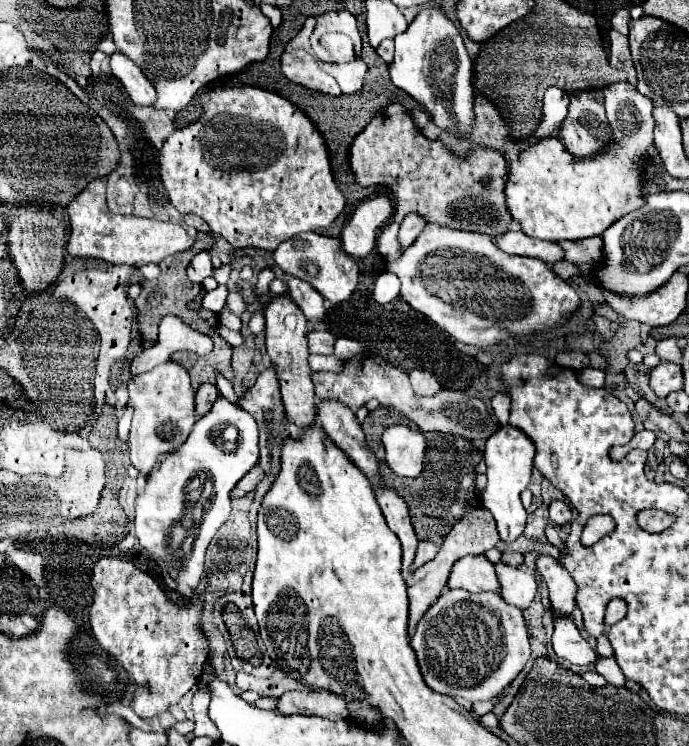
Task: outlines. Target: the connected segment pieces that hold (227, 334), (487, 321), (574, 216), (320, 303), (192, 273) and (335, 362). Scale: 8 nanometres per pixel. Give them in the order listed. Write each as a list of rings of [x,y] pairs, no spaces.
[[[220,325],[217,332],[225,339],[233,348],[243,345],[245,340],[243,339],[239,331],[230,330],[227,327]]]
[[[429,223],[429,227],[419,233],[415,243],[403,253],[403,257],[389,263],[389,271],[395,271],[399,275],[401,295],[413,309],[429,317],[453,339],[479,349],[491,347],[511,337],[541,333],[555,323],[571,319],[573,313],[581,307],[577,291],[565,279],[555,275],[555,271],[545,261],[509,255],[501,251],[489,235],[441,227],[437,223]]]
[[[617,81],[609,83],[605,89],[605,109],[607,109],[607,119],[615,131],[613,143],[597,157],[591,161],[575,161],[563,147],[561,139],[541,139],[535,145],[529,145],[517,161],[509,165],[509,175],[507,175],[507,185],[505,185],[505,197],[507,197],[507,207],[511,217],[521,225],[521,231],[529,237],[535,239],[545,239],[545,241],[577,241],[593,235],[601,235],[611,223],[621,219],[623,215],[635,211],[643,203],[641,195],[641,181],[639,181],[639,167],[635,161],[641,161],[647,157],[647,147],[653,145],[653,103],[649,97],[641,95],[637,87],[633,87],[627,81]]]
[[[289,279],[289,291],[291,291],[291,299],[303,311],[307,321],[313,321],[313,319],[323,321],[323,317],[327,315],[325,299],[317,291],[313,291],[309,283],[301,283],[299,279]]]
[[[201,251],[201,253],[197,253],[195,257],[193,257],[193,261],[191,261],[191,265],[189,265],[189,269],[187,269],[187,275],[189,275],[189,279],[193,281],[193,283],[203,283],[203,279],[207,279],[207,277],[213,277],[213,265],[211,265],[211,255],[209,253],[205,253],[205,251]]]
[[[313,355],[308,358],[309,366],[312,371],[332,371],[340,372],[342,370],[342,361],[334,355]]]

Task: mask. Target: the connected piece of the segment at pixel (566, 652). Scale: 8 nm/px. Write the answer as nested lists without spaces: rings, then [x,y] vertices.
[[[553,619],[555,633],[553,633],[553,651],[559,659],[565,659],[575,665],[593,665],[597,659],[597,653],[589,647],[585,637],[577,631],[575,623],[565,619]]]

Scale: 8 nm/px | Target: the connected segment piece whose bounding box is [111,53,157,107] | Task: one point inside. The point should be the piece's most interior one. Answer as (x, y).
(140, 90)

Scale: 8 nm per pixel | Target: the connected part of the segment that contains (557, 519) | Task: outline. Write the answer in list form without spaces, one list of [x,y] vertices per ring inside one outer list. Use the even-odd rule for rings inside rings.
[[[555,499],[549,505],[549,519],[553,523],[557,523],[557,525],[565,525],[565,523],[573,521],[573,511],[571,511],[571,507],[565,501]]]

